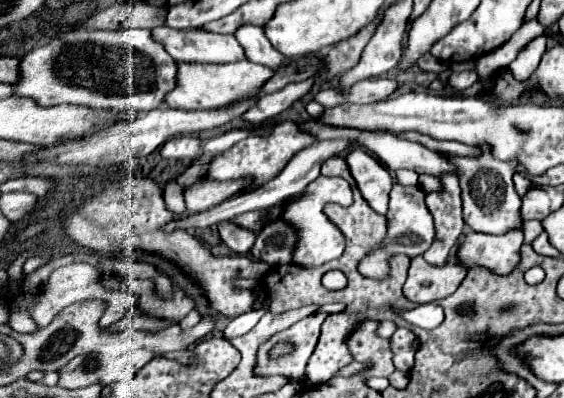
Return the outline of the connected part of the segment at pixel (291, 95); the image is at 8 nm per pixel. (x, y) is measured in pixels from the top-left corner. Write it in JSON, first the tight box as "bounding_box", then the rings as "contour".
{"bounding_box":[245,79,315,125],"contour":[[[307,79],[307,81],[301,81],[301,83],[289,83],[289,85],[285,85],[283,89],[275,91],[275,93],[263,95],[251,107],[251,111],[245,113],[245,121],[253,123],[253,125],[261,125],[263,121],[273,119],[275,115],[289,109],[297,99],[303,99],[311,91],[313,83],[315,83],[315,79]]]}

